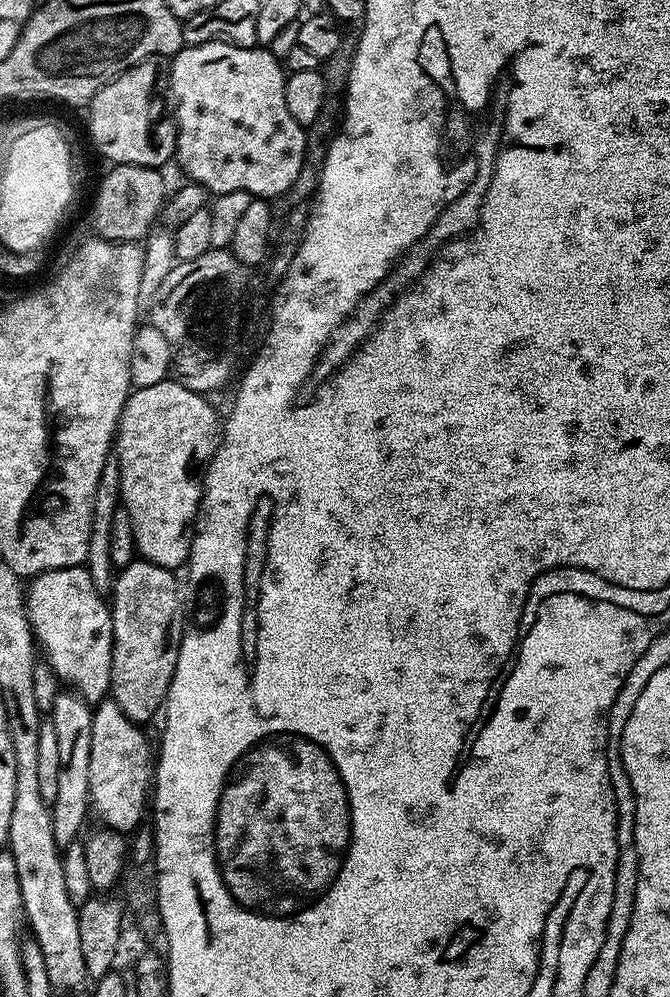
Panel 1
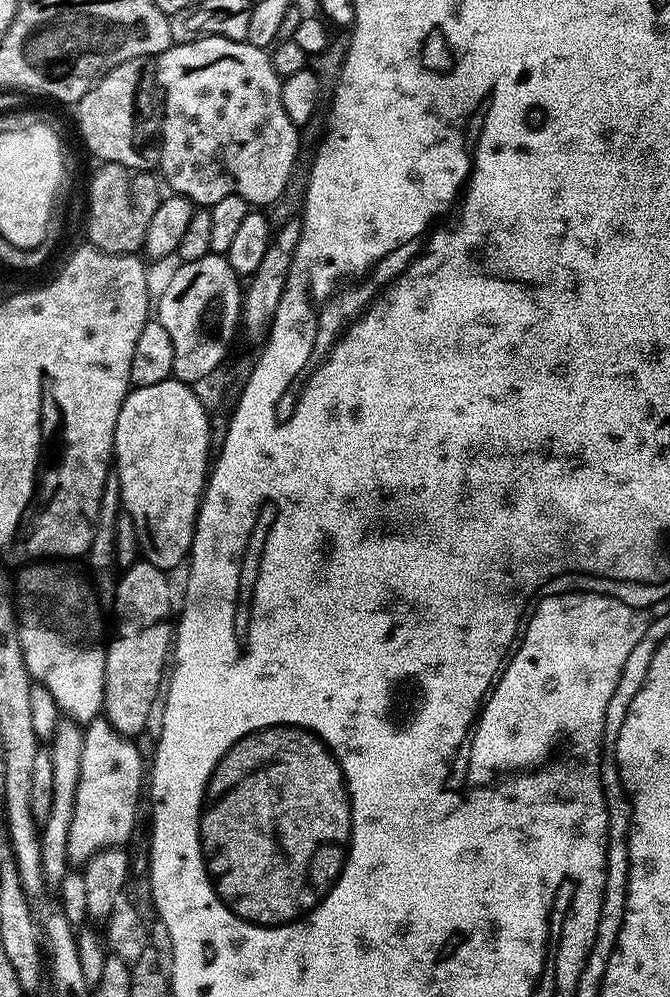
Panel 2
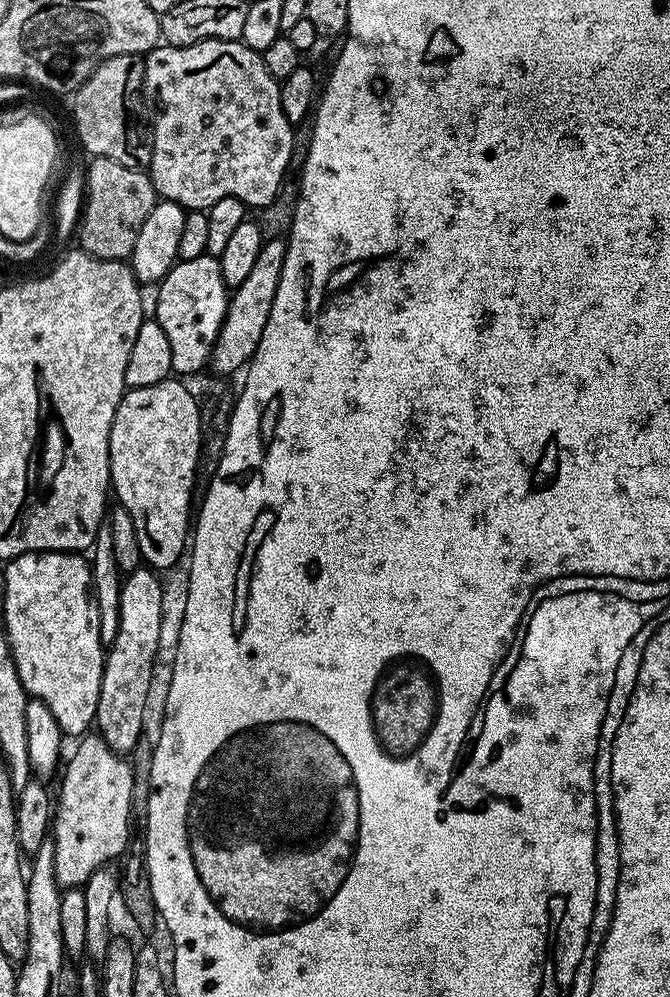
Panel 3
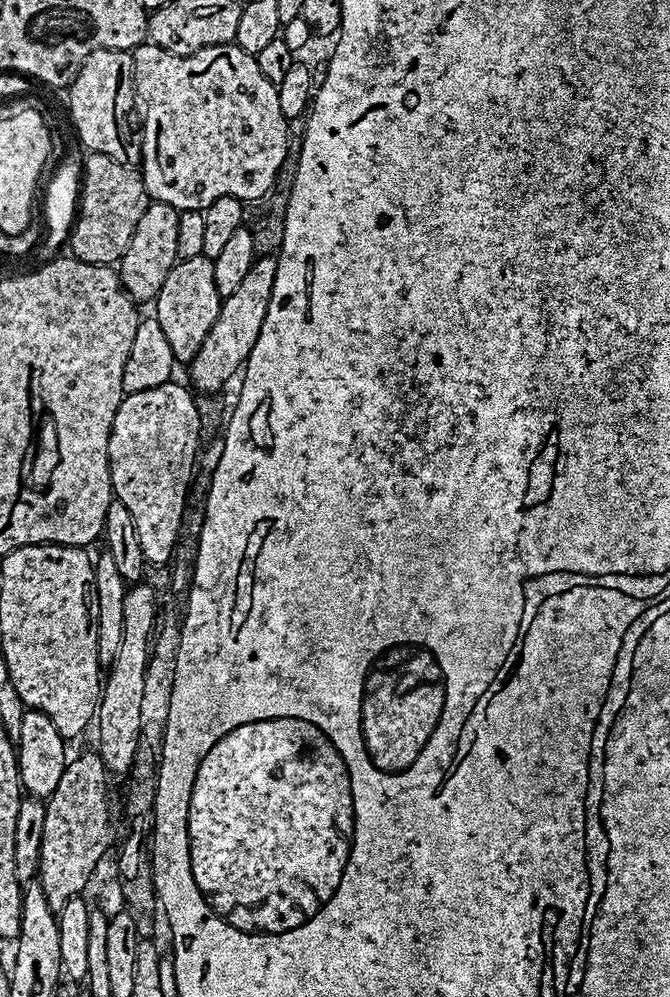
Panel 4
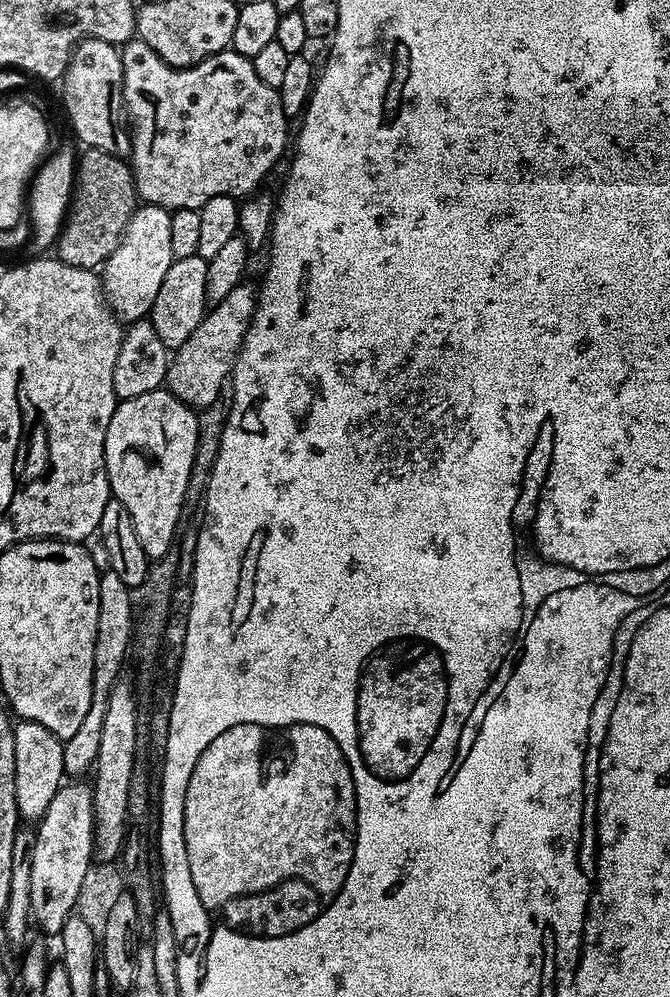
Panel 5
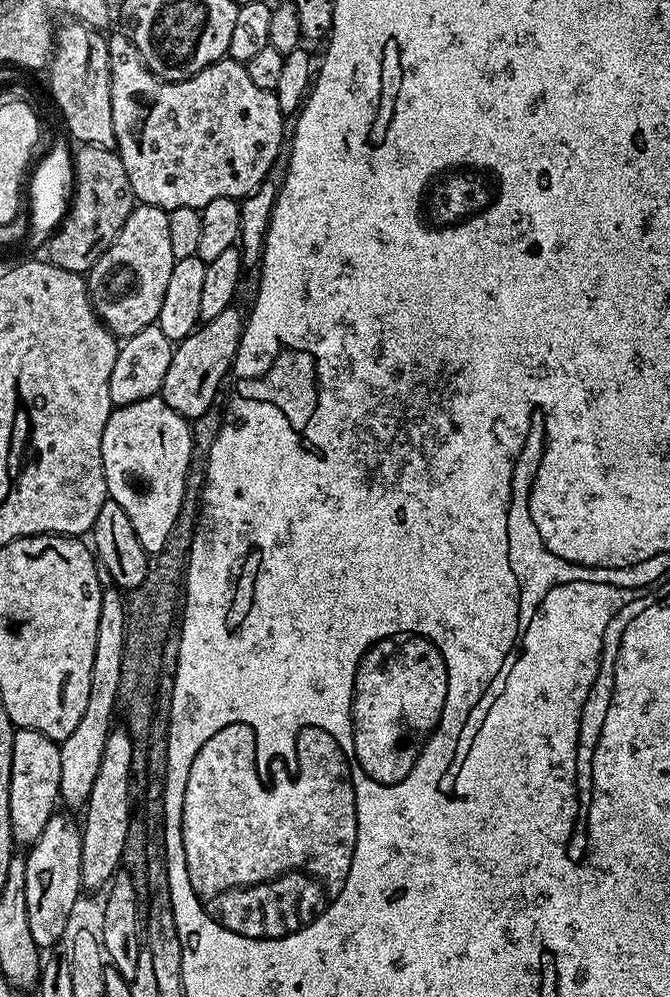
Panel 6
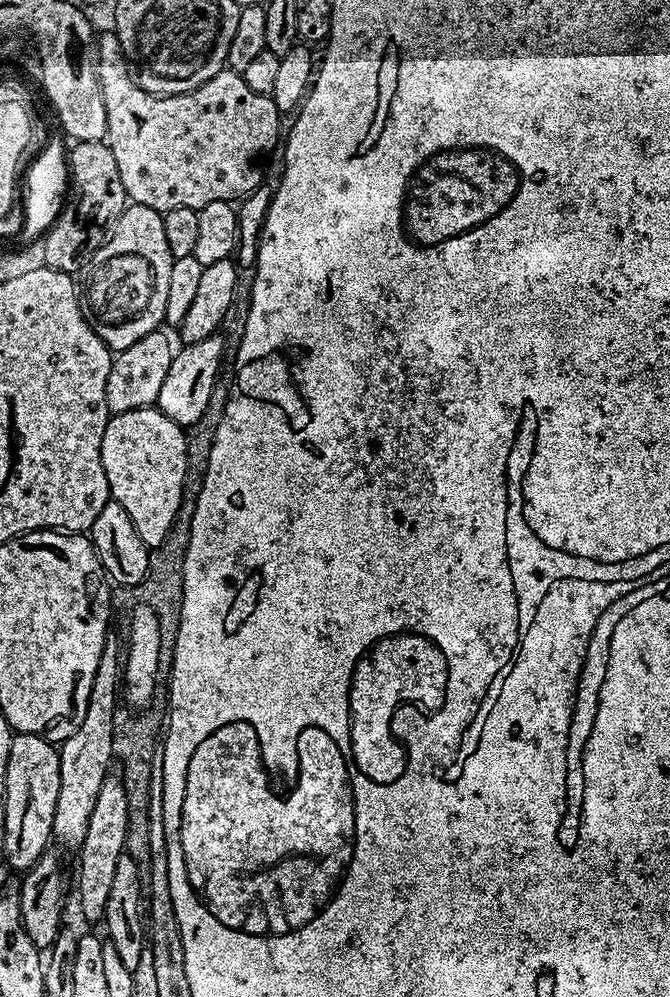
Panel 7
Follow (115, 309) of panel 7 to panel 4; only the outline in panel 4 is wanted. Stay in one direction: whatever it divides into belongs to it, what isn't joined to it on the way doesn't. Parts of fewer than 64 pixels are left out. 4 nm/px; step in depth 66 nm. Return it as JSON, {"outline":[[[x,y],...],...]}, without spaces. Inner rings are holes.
{"outline":[[[155,202],[149,203],[146,214],[142,214],[142,222],[138,222],[138,230],[118,265],[120,281],[133,300],[155,301],[162,290],[162,282],[166,282],[166,274],[170,274],[170,270],[176,265],[179,217],[180,212],[174,206]]]}

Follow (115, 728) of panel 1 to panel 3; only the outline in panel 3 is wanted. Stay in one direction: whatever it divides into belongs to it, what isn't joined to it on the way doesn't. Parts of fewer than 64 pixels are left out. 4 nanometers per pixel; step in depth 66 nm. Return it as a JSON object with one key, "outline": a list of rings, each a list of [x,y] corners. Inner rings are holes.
{"outline":[[[85,734],[79,737],[76,749],[72,752],[72,757],[67,757],[66,763],[62,768],[62,776],[64,772],[64,793],[58,796],[58,811],[54,816],[54,843],[56,845],[56,880],[60,883],[61,889],[81,887],[90,878],[90,874],[94,874],[100,868],[105,867],[108,860],[119,861],[128,851],[130,835],[128,827],[130,826],[130,810],[131,810],[131,794],[134,791],[134,778],[132,777],[131,763],[121,753],[110,750],[110,746],[99,736],[99,734]]]}

